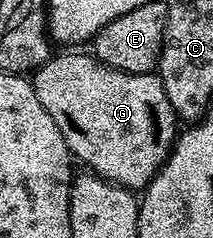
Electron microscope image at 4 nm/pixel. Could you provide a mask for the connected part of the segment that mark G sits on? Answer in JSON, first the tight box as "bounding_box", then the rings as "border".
{"bounding_box":[30,51,178,191],"border":[[[64,51],[64,54],[53,55],[48,58],[45,65],[40,66],[31,74],[30,80],[34,91],[38,95],[38,100],[42,102],[42,107],[46,107],[46,111],[50,111],[50,119],[54,119],[54,123],[58,123],[58,131],[62,131],[62,139],[66,139],[66,147],[69,153],[77,162],[80,161],[97,177],[105,177],[107,181],[112,181],[115,185],[121,185],[124,189],[133,191],[143,191],[147,189],[148,184],[154,179],[154,175],[168,160],[168,154],[172,152],[172,146],[178,136],[178,118],[174,107],[170,105],[170,99],[166,99],[166,91],[162,87],[162,79],[155,72],[151,73],[127,73],[126,71],[118,71],[109,65],[103,65],[97,57],[84,53],[72,53],[76,51]]]}

